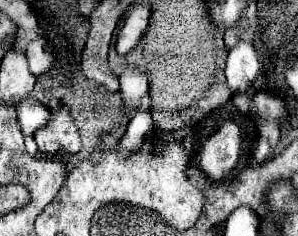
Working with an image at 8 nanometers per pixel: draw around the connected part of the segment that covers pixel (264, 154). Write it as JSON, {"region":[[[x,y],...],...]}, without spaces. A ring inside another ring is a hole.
{"region":[[[259,138],[259,140],[257,140],[257,146],[255,146],[255,152],[253,152],[253,158],[255,158],[259,164],[263,164],[263,162],[267,162],[269,156],[271,156],[271,146],[269,146],[267,138]]]}

